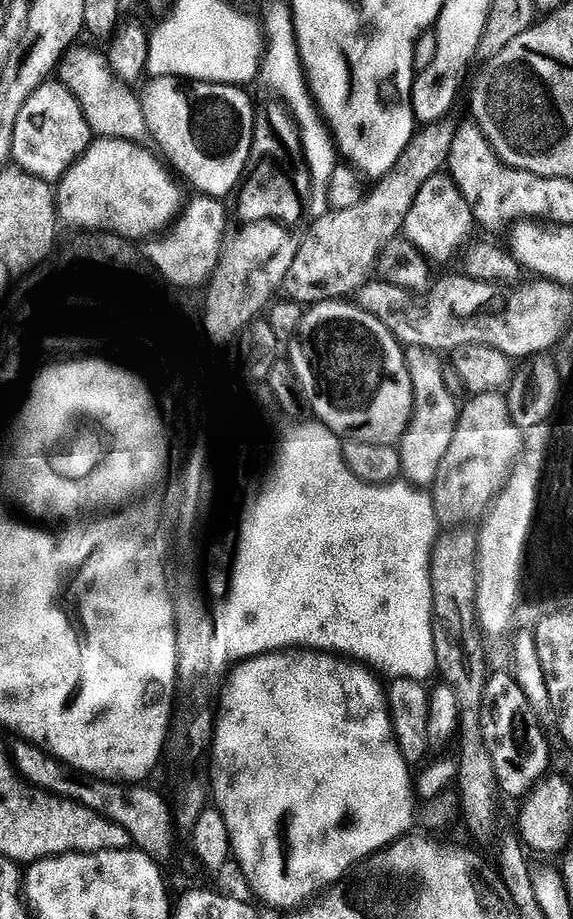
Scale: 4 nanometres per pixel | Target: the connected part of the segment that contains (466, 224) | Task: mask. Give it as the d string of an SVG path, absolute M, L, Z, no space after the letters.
M439 174L422 185L405 219L403 235L429 261L448 260L473 239L474 209L451 175Z

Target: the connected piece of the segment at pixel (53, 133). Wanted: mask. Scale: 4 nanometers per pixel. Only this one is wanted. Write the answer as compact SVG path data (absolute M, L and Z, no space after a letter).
M45 82L22 106L17 122L10 130L10 156L15 167L23 172L40 180L56 182L73 167L93 140L94 133L74 94L70 94L62 83Z

